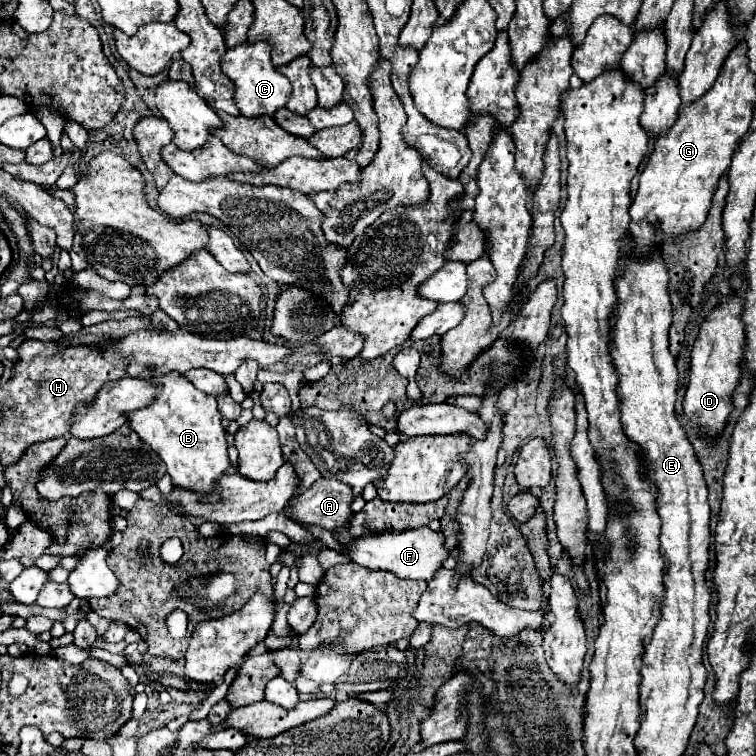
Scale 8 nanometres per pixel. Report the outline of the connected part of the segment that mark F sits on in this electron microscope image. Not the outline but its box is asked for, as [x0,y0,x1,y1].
[336,525,450,579]

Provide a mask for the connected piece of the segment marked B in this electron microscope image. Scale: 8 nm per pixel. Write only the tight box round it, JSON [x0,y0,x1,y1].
[128,371,230,503]

